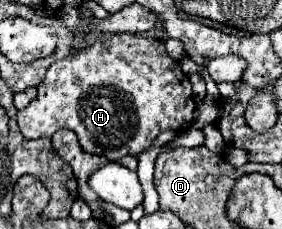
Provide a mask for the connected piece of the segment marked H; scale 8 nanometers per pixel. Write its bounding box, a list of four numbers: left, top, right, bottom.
[17,36,195,160]

